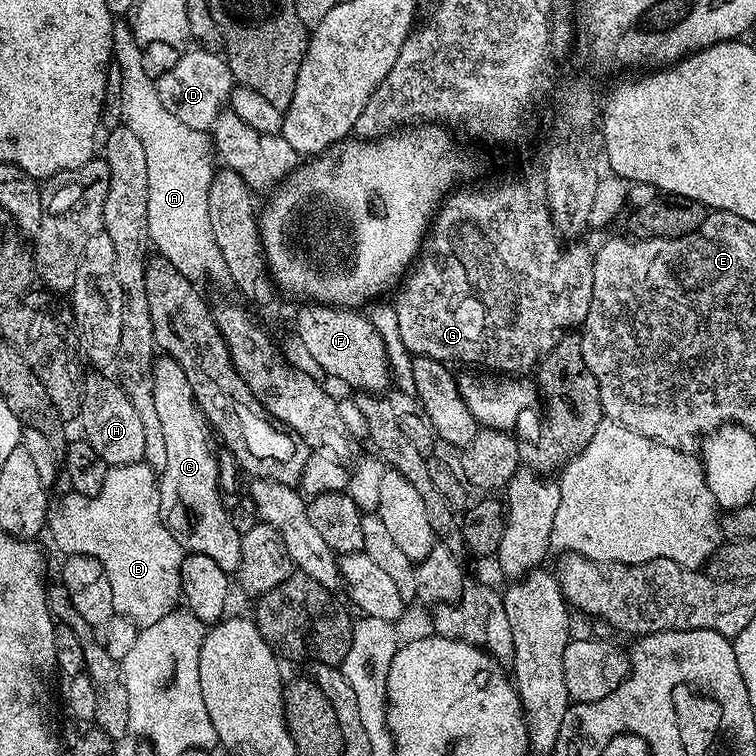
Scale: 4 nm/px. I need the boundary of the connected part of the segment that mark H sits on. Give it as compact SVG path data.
M91 374L84 377L84 397L82 398L81 410L78 417L78 425L82 431L83 439L87 440L94 450L103 458L109 466L119 464L139 464L143 461L146 450L146 434L142 430L142 418L138 418L134 406L130 406L130 398L125 394L123 387L115 379L107 380L107 375Z

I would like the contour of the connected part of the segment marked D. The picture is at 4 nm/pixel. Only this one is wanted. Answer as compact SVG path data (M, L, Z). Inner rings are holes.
M199 46L193 49L193 52L185 51L180 55L174 70L155 77L156 92L162 105L174 117L181 119L191 129L208 134L215 128L216 119L229 103L234 81L228 61L223 55L208 52Z

